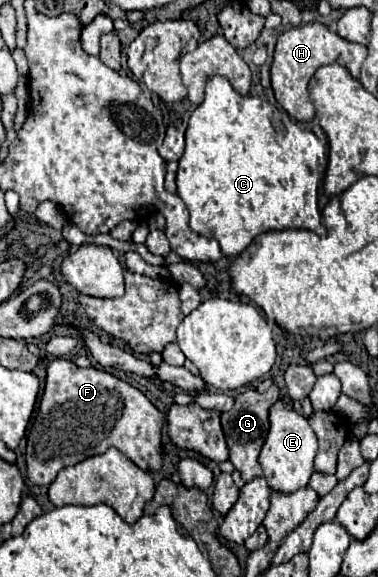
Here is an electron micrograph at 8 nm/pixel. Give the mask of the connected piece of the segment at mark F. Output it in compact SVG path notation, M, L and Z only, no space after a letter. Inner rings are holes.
M54 359L46 369L46 387L28 433L28 479L36 485L50 485L62 467L76 465L110 447L120 449L144 471L158 471L162 467L162 427L164 413L130 383L102 369L80 369L72 361Z

